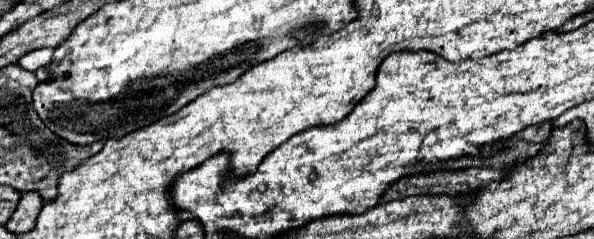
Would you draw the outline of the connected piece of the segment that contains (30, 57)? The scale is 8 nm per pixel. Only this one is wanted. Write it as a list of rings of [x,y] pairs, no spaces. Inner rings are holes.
[[[37,49],[33,53],[27,53],[25,57],[21,57],[17,63],[27,69],[27,71],[33,71],[33,69],[39,69],[43,65],[49,65],[51,63],[51,55],[53,55],[53,49]]]

